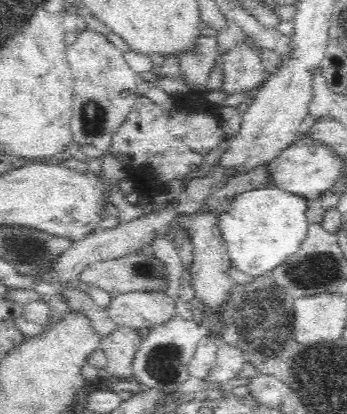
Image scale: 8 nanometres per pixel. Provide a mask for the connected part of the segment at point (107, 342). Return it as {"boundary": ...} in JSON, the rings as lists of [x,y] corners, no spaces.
{"boundary":[[[121,324],[116,325],[113,332],[105,334],[100,344],[100,349],[107,359],[104,376],[112,379],[132,379],[133,356],[142,343],[142,339],[138,329]]]}

